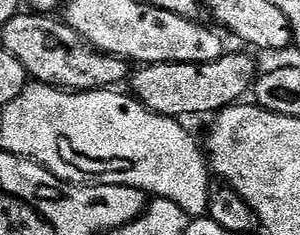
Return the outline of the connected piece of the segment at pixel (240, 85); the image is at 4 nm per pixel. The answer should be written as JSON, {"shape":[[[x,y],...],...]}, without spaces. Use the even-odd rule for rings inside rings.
{"shape":[[[227,51],[212,63],[176,63],[165,61],[159,65],[146,65],[133,74],[133,96],[146,109],[162,117],[186,119],[189,113],[210,113],[217,115],[230,105],[237,105],[242,97],[254,88],[260,69],[254,66],[251,54]],[[247,53],[247,54],[246,54]],[[138,73],[138,74],[137,74]]]}

